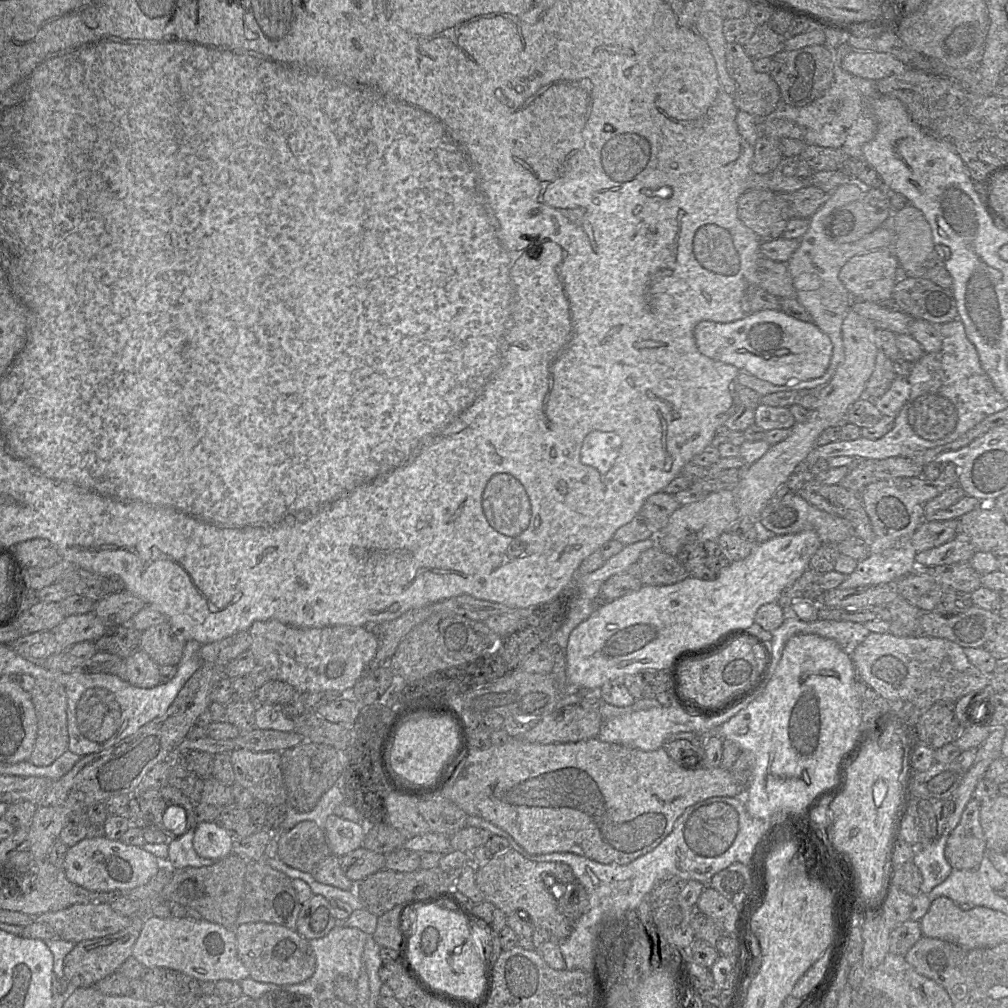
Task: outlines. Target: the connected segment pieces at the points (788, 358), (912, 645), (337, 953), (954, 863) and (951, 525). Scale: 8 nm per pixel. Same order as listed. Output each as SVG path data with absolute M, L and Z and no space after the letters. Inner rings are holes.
M781 310L752 312L730 323L704 320L695 326L693 335L703 355L778 386L801 384L823 376L833 352L830 338L813 322L798 320Z
M869 633L851 654L858 679L888 701L903 700L918 710L925 710L937 701L956 702L960 697L980 691L989 685L989 675L969 662L964 649L946 639L928 636L897 637L891 634Z
M343 923L335 926L326 936L310 940L309 944L316 957L316 970L306 981L281 986L283 989L300 995L325 1000L336 997L334 982L338 976L348 976L357 980L363 969L363 950L369 935L355 927L348 927Z
M974 797L967 803L959 824L951 832L946 843L944 855L952 869L975 870L986 855L986 841L980 824L981 802Z
M958 519L923 521L909 540L909 545L922 552L938 547L957 535Z

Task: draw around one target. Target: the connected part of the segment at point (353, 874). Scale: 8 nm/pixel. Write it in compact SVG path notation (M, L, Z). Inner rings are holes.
M361 846L340 857L340 862L344 874L354 883L360 883L370 874L385 867L385 854Z

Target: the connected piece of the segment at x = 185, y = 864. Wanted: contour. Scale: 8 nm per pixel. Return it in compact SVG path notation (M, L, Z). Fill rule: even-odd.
M195 827L190 828L181 837L170 839L168 844L146 843L141 848L156 856L164 866L167 866L172 870L213 865L218 860L203 858L194 850L194 830Z

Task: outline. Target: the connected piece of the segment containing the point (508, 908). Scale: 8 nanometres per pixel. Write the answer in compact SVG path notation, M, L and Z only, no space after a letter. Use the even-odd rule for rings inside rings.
M510 847L482 866L475 866L476 885L487 900L499 908L505 915L522 912L527 915L535 928L546 929L558 941L565 940L572 932L575 921L564 915L558 908L557 901L549 894L544 878L554 876L566 884L575 880L572 869L561 862L535 862L526 859Z

